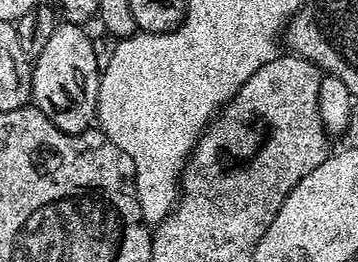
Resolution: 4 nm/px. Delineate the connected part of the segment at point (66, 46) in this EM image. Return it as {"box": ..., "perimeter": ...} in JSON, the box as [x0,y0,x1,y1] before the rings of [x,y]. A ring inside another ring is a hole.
{"box":[31,22,101,135],"perimeter":[[[57,22],[50,41],[32,63],[31,102],[46,113],[58,129],[71,135],[89,130],[96,123],[96,106],[100,88],[101,60],[96,60],[96,47],[83,26]]]}

